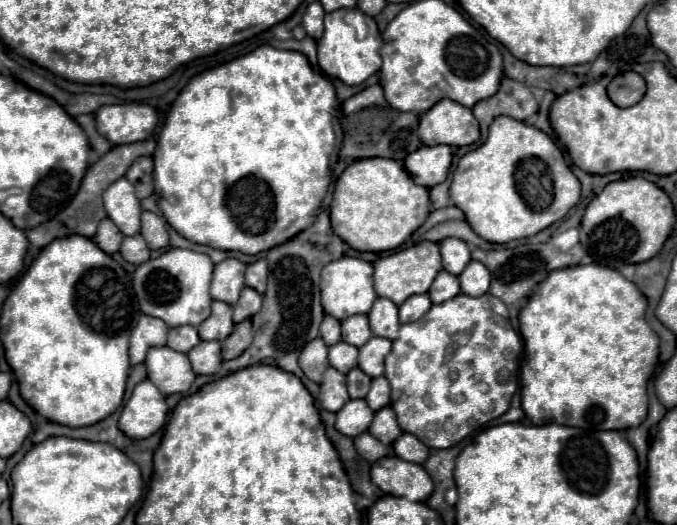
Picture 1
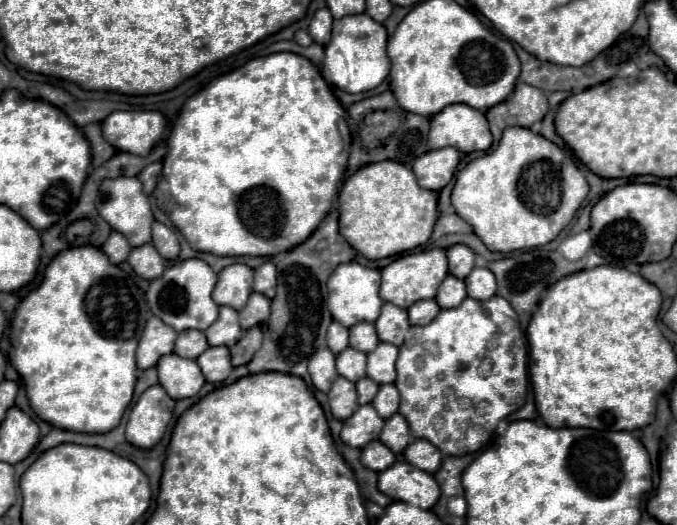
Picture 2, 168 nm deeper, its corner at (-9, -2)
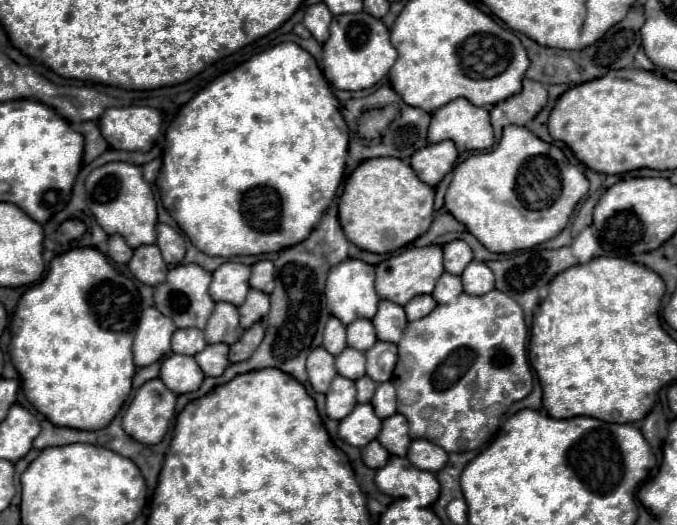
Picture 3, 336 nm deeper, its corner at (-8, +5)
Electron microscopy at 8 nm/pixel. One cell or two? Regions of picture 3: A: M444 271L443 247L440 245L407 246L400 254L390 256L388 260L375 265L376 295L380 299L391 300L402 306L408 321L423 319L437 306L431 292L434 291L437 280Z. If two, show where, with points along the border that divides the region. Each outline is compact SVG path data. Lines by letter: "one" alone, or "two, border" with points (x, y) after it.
A: two, border (430, 295), (428, 293), (416, 295), (403, 307)

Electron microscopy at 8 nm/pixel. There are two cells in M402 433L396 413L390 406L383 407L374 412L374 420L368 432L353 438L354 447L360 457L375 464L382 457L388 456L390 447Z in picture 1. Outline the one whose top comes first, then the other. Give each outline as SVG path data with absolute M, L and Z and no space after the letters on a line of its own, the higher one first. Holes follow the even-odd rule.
M388 406L374 412L374 420L368 429L368 433L376 437L376 440L381 441L383 445L392 447L403 432L399 426L396 413Z
M364 432L353 438L353 441L358 455L371 464L375 464L376 461L389 454L390 447L376 440L376 437L372 436L371 433Z

